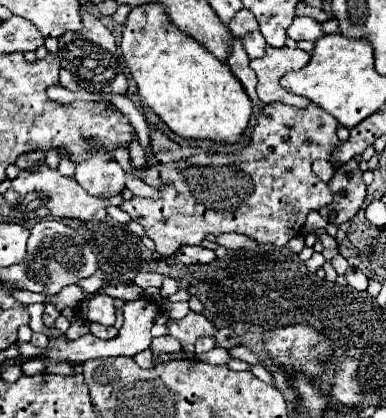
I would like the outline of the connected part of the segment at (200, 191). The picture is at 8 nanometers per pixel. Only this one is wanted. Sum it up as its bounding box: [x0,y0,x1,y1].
[120,103,340,257]

